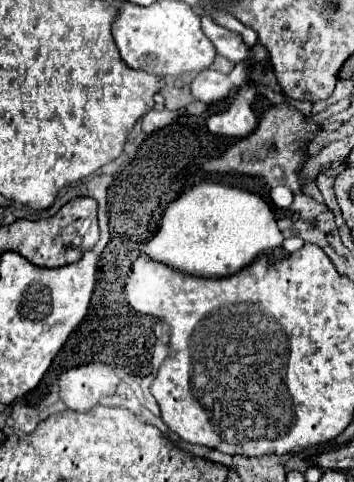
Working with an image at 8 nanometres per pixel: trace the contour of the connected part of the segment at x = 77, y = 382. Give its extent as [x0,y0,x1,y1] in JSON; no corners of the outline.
[59,362,119,412]

